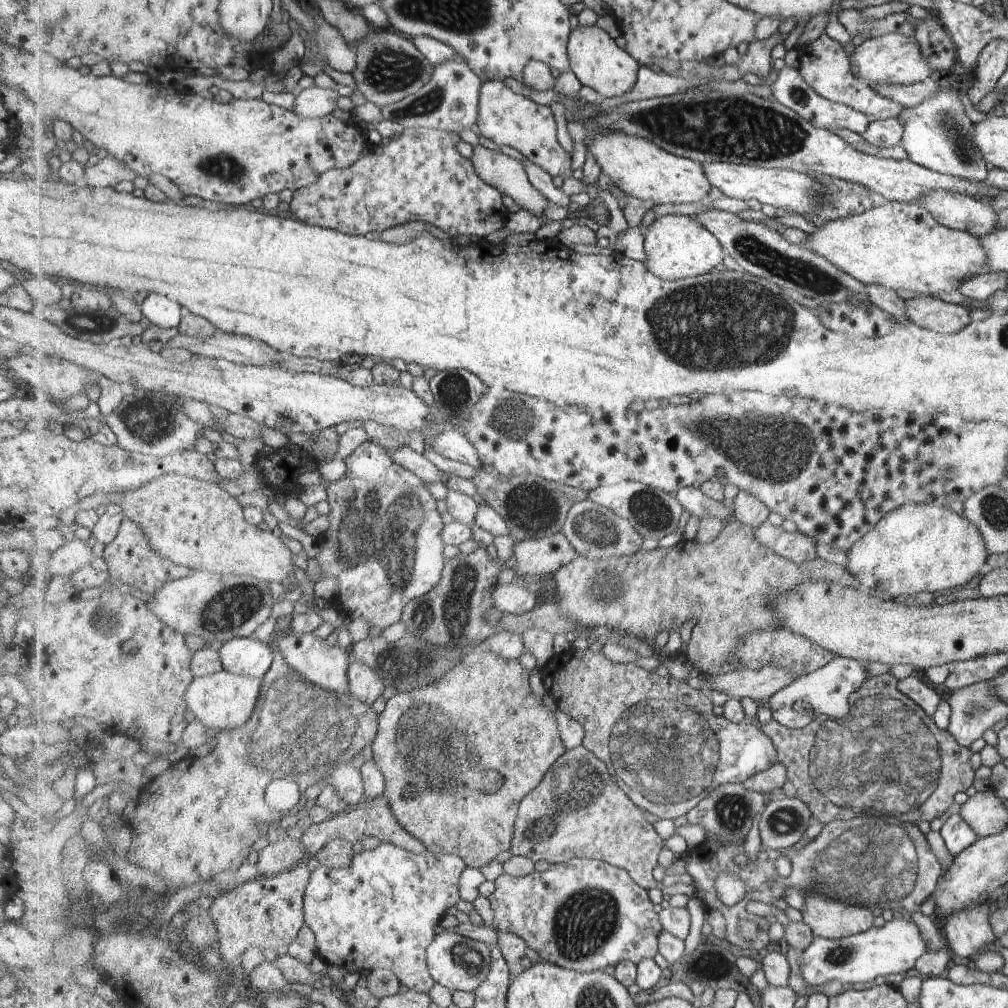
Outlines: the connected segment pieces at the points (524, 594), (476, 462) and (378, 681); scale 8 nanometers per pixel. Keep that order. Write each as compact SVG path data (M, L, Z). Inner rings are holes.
M515 580L508 585L498 585L494 590L494 606L510 616L531 612L537 607L537 594L529 592L525 585Z
M446 428L441 434L425 442L430 442L432 448L445 458L463 462L478 469L483 466L477 447L457 428Z
M355 660L348 670L349 692L362 698L363 702L373 704L385 690L384 680L376 670Z

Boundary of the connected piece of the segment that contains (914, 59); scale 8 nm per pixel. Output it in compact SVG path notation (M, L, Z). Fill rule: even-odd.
M898 32L883 33L871 38L855 48L853 63L858 67L858 77L869 82L871 86L875 83L889 83L894 85L913 85L920 83L931 76L933 64L929 66L928 60L921 56L919 46L913 35L907 36Z

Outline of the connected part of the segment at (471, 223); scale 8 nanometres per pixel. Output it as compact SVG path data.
M414 128L405 129L403 134L398 139L393 139L387 146L373 146L370 147L365 157L360 158L354 165L346 169L331 169L326 173L320 175L319 180L311 186L296 190L293 192L293 200L291 200L290 210L294 216L300 221L306 222L310 225L319 225L320 227L329 227L345 234L350 235L364 235L369 232L382 233L384 230L411 222L423 221L424 223L438 227L449 234L453 238L460 237L461 235L485 238L493 232L499 232L505 226L509 213L505 204L503 204L502 192L494 186L487 184L474 169L474 164L465 156L461 156L461 152L457 150L457 144L461 142L461 138L450 131L441 129L428 129L428 128Z

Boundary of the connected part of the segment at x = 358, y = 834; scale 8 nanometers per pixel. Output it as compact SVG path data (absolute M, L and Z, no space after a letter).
M386 796L377 797L375 800L363 800L356 807L347 810L345 813L333 816L322 823L315 822L312 826L307 827L301 837L308 857L314 857L329 842L341 839L351 844L355 842L364 842L368 838L380 838L383 843L391 843L415 854L426 853L429 849L424 845L422 840L414 837L409 831L403 828L392 810L390 801Z

